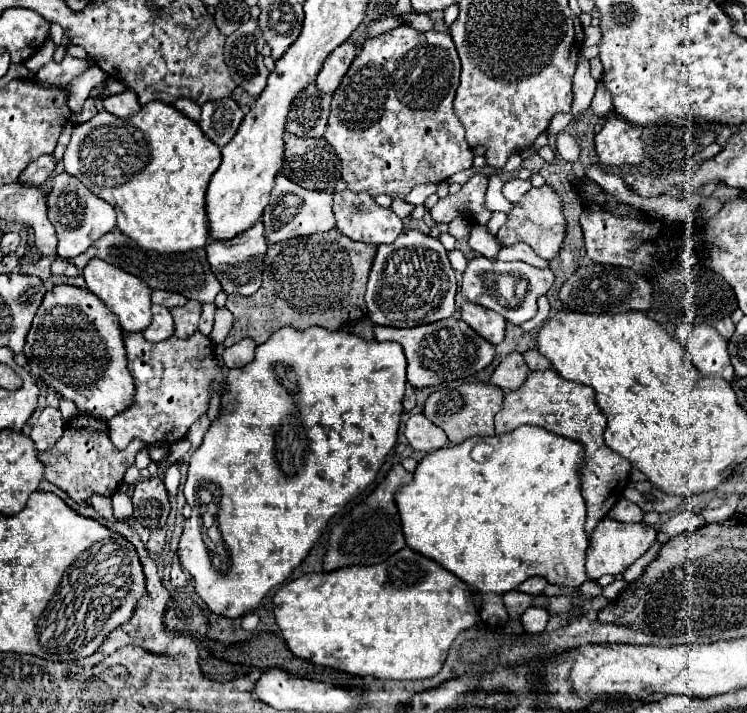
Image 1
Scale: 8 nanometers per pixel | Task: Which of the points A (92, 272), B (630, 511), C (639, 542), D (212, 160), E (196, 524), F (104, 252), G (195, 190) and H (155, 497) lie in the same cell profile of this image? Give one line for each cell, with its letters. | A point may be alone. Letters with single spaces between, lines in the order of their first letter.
A
B
C
D G
E
F
H

